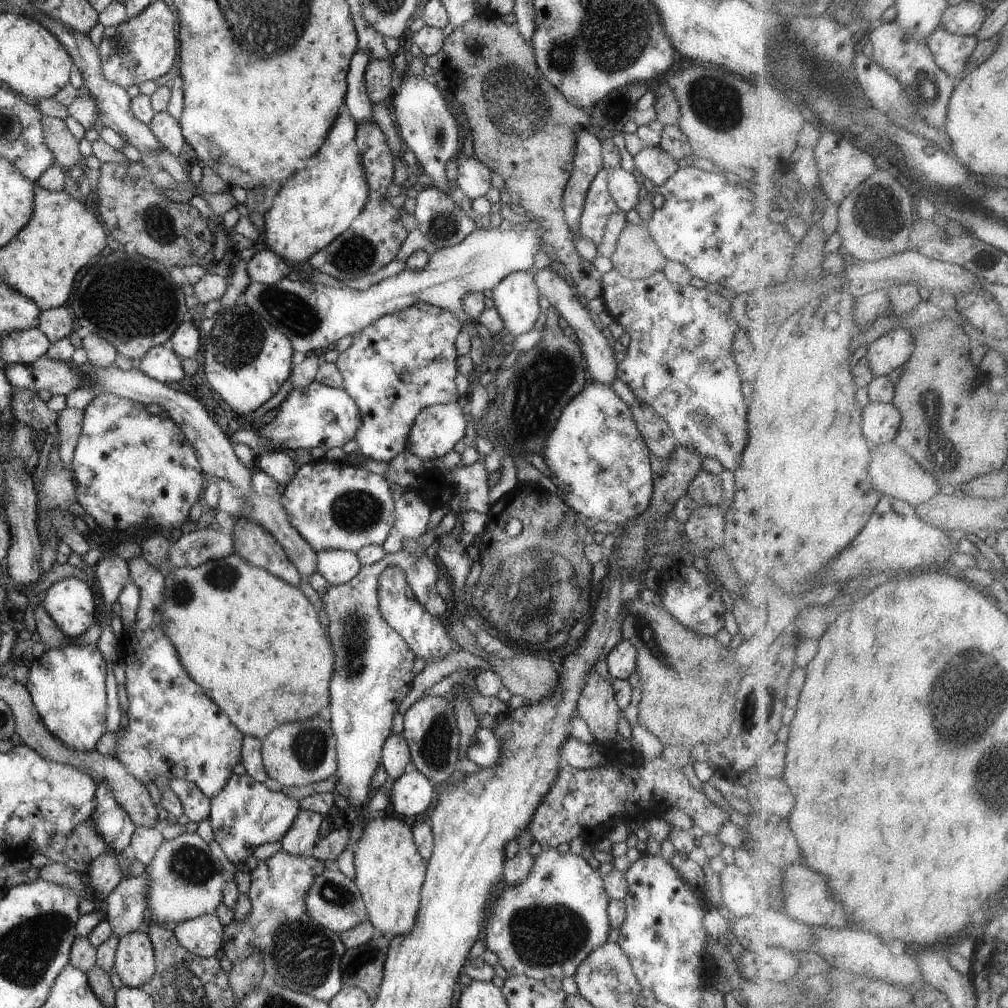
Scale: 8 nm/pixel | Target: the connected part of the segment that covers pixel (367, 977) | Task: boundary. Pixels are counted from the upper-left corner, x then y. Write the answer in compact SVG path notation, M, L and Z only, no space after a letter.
M377 934L367 944L348 949L340 962L343 985L362 988L373 1002L381 992L390 941L390 937Z

